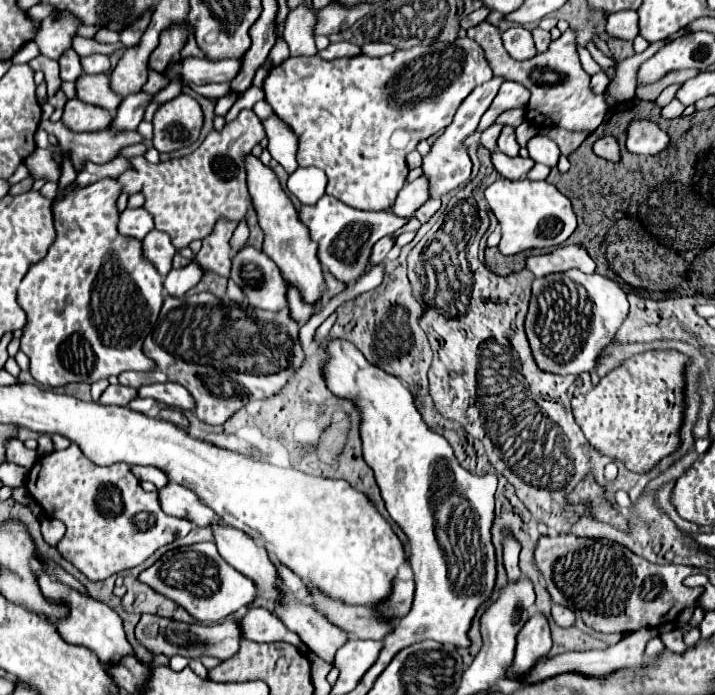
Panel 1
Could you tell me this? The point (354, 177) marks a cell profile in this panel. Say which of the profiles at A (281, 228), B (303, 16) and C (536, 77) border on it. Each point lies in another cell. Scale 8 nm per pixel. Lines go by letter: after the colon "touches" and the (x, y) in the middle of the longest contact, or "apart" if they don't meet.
A: apart
B: touches (304, 55)
C: touches (484, 51)

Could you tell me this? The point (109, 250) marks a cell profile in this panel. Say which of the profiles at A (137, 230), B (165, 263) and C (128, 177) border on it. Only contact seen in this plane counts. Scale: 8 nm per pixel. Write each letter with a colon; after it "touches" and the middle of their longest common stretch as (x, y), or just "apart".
A: touches (124, 234)
B: touches (150, 263)
C: touches (120, 184)

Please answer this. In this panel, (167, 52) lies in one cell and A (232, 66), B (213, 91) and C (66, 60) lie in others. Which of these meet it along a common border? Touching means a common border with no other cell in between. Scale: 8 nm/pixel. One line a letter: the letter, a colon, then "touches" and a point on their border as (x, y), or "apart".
A: touches (173, 63)
B: apart
C: apart

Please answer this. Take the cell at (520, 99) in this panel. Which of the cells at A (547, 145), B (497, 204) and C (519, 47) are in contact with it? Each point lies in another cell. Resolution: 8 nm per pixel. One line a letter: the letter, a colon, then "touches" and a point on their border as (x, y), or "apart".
A: apart
B: apart
C: apart

